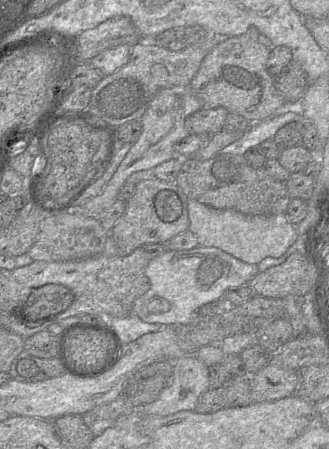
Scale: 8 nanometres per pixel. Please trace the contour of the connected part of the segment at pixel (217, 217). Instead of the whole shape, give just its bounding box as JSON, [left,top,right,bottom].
[188,199,298,265]

